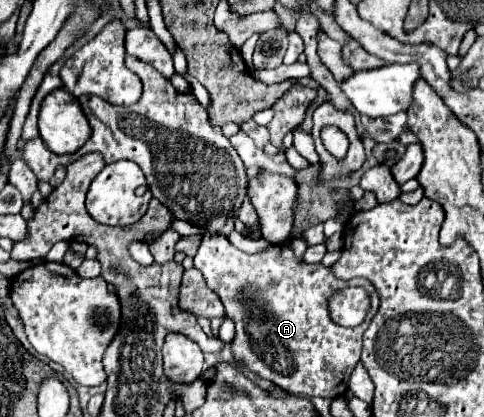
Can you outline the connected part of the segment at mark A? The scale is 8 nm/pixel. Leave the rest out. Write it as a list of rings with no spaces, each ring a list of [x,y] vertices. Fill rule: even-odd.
[[[204,236],[202,244],[198,248],[198,254],[194,256],[194,266],[204,274],[208,286],[220,296],[220,300],[226,306],[226,316],[230,316],[236,324],[236,338],[232,340],[232,356],[234,364],[242,364],[254,374],[260,374],[260,378],[266,378],[280,386],[282,390],[304,396],[304,398],[340,398],[348,392],[348,380],[354,370],[354,366],[360,360],[362,350],[362,334],[366,326],[370,324],[372,316],[378,310],[378,294],[370,282],[364,278],[352,278],[348,282],[336,280],[328,268],[322,264],[300,264],[296,262],[292,250],[288,244],[276,244],[260,254],[246,254],[238,250],[226,236]],[[350,286],[362,286],[370,296],[370,310],[366,314],[366,320],[360,326],[346,328],[336,324],[330,318],[328,300],[332,294],[350,288]]]

